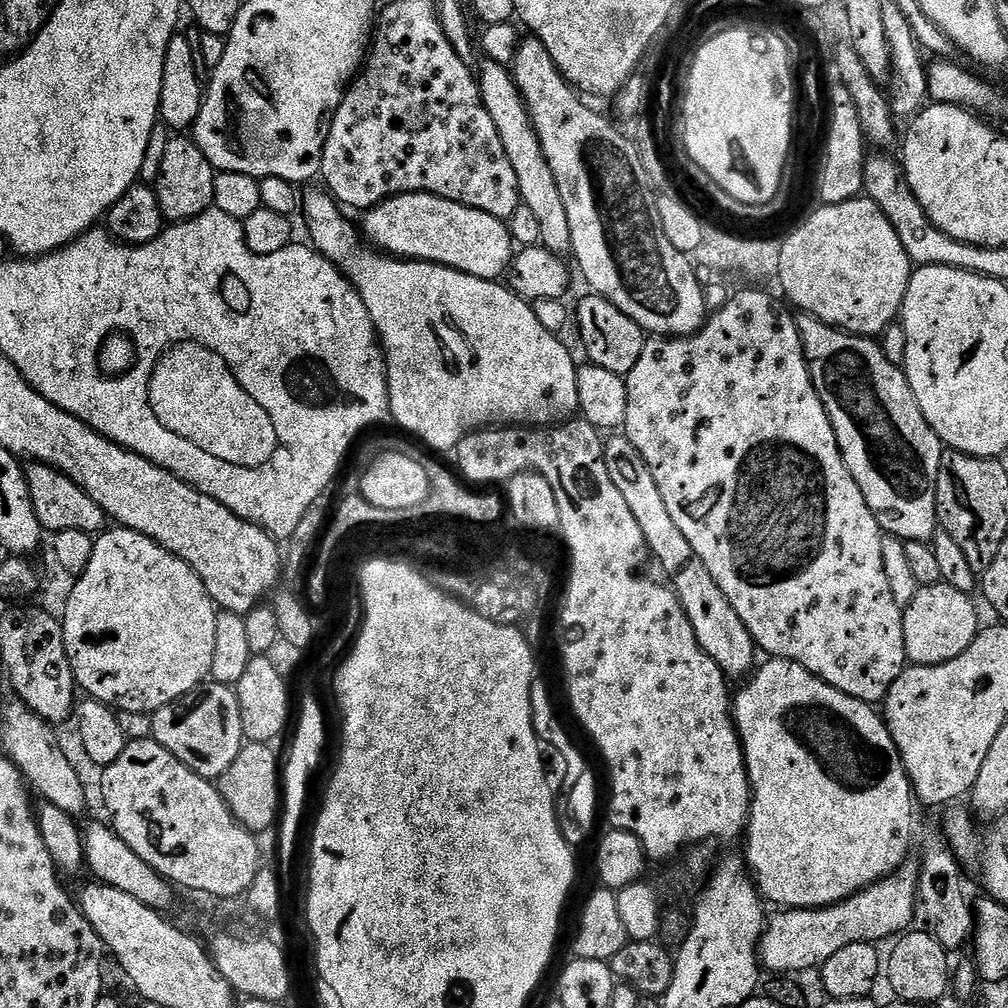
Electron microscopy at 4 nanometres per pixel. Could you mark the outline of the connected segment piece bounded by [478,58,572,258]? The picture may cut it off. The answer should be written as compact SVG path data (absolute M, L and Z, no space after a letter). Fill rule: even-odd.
M487 58L481 61L480 68L478 67L478 83L482 102L494 121L494 127L498 129L498 138L502 138L506 158L510 158L510 164L514 166L514 174L518 177L520 203L530 206L530 210L535 214L542 233L542 247L559 256L571 257L570 218L562 202L562 190L558 190L554 170L550 170L550 162L546 162L542 142L534 130L528 107L516 85L515 75L503 64Z

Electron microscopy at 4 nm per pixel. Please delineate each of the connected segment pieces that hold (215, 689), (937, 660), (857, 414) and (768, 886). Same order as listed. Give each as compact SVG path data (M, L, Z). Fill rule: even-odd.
M213 680L205 681L182 697L168 703L152 715L151 739L158 742L184 765L190 766L199 776L211 780L233 765L245 743L242 730L241 707L231 685Z
M946 583L931 584L925 588L917 587L914 598L902 609L904 621L904 654L909 665L934 666L958 658L981 630L982 621L976 613L973 597Z
M807 314L797 315L795 321L804 356L808 359L808 373L834 426L846 470L850 470L854 482L858 482L858 490L862 490L862 498L866 498L866 506L870 506L874 518L879 522L881 533L897 536L905 542L931 541L938 531L936 483L946 448L926 422L918 406L918 398L914 398L914 390L910 390L903 367L890 362L875 339L831 328Z
M768 658L765 661L765 664L763 661L743 681L744 689L738 694L735 693L732 702L732 718L736 722L736 732L740 735L740 745L744 747L748 781L752 787L752 809L748 812L742 856L756 887L760 889L761 897L769 905L777 904L775 907L780 910L825 908L848 900L874 882L888 877L909 859L908 847L912 844L912 804L914 805L912 783L908 780L887 724L873 705L858 698L850 698L850 694L842 694L842 690L834 690L834 686L822 682L822 678L810 674L810 670L806 670L806 666L798 666L798 662L775 658Z

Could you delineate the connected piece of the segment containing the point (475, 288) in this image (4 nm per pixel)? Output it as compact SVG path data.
M321 190L321 192L312 192L303 197L302 200L302 217L308 223L308 236L307 239L310 241L311 247L315 248L317 252L322 253L328 261L336 265L340 269L340 273L350 281L355 288L358 290L358 294L362 298L362 302L366 302L366 310L370 310L370 318L374 322L376 327L376 335L380 337L380 347L384 350L384 365L388 371L388 410L391 416L391 419L396 419L402 427L405 428L408 432L413 432L420 440L425 440L430 447L433 448L436 452L448 452L451 453L455 449L456 445L464 439L466 433L475 432L477 430L483 429L485 426L559 426L575 417L580 410L580 403L578 402L578 374L576 369L578 367L578 360L575 360L572 357L572 352L563 344L561 337L554 333L551 333L550 330L546 330L545 326L542 326L538 322L538 318L535 317L534 310L532 309L532 304L529 301L524 300L521 296L517 296L515 292L512 291L511 287L505 286L503 288L503 283L497 282L495 280L479 280L474 278L470 274L465 272L459 272L453 268L447 268L441 264L428 264L425 260L406 260L403 258L397 258L394 256L387 255L379 250L373 250L371 247L366 246L365 241L362 239L361 233L358 231L357 225L356 228L347 220L345 209L341 207L337 200L329 194L327 191Z

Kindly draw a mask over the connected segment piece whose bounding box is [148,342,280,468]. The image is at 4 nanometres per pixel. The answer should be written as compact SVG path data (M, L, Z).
M189 343L186 351L192 356L175 356L172 350L165 352L148 376L150 406L158 422L162 422L166 430L174 430L174 434L186 438L186 442L202 446L206 454L222 458L222 462L243 468L262 466L280 447L270 414L242 390L228 364L219 365L219 376L212 368L199 368L196 355L202 352L201 345Z

